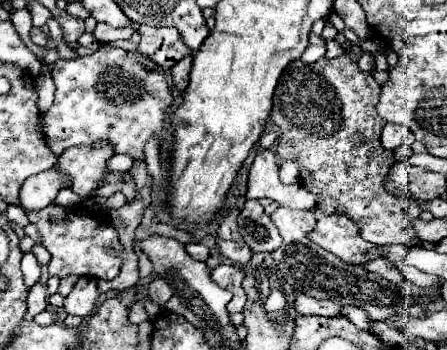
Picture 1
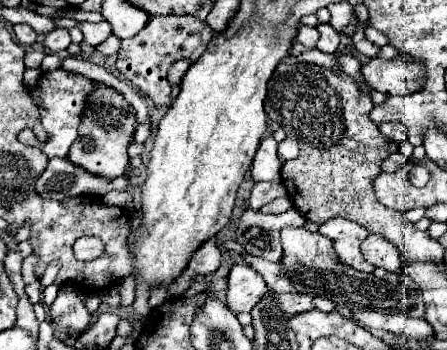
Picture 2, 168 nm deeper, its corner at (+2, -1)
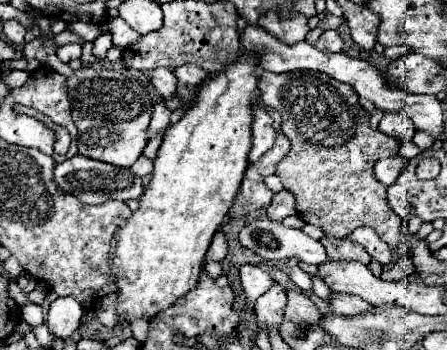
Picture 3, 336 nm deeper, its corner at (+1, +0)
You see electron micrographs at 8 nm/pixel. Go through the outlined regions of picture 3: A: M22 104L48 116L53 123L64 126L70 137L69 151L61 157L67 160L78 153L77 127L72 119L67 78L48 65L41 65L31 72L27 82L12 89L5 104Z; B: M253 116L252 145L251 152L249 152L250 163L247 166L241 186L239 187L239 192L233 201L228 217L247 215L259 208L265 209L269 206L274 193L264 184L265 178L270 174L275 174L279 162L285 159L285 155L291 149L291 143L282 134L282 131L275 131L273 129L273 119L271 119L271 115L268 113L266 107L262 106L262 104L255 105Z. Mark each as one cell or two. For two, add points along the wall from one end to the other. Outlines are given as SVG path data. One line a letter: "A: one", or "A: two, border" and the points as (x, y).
A: one
B: two, border (276, 131), (272, 146), (256, 162), (250, 163)

